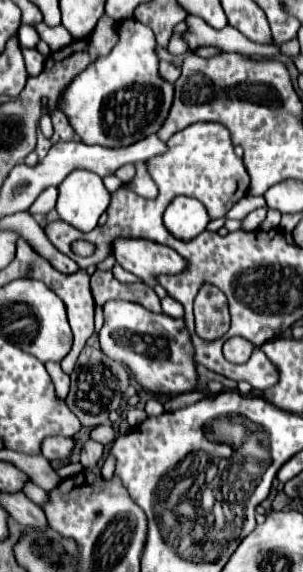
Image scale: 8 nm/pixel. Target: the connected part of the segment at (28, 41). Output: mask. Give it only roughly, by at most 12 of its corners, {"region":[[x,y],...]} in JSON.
{"region":[[27,24],[19,28],[17,36],[23,48],[35,48],[39,34]]}

